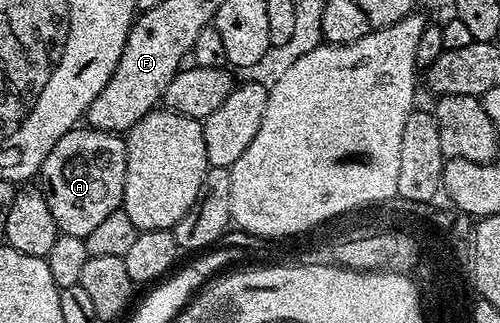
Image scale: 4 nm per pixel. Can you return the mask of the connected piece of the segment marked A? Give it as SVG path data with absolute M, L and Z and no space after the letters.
M87 125L73 127L57 141L54 149L50 149L46 161L40 166L38 183L46 197L46 205L50 205L50 213L54 213L56 226L63 234L85 239L103 219L110 217L110 213L123 204L127 156L124 139L117 132L99 131Z

